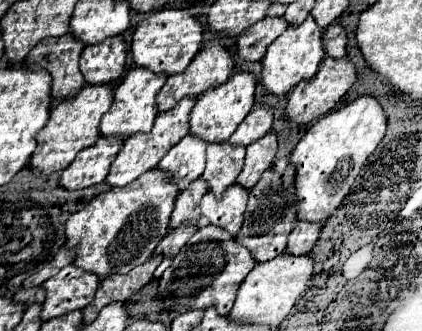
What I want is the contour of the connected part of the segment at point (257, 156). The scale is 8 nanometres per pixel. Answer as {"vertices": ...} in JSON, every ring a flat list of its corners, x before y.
{"vertices":[[268,132,268,136,264,136,262,140,256,140,254,144,250,144,250,148,246,148,244,170,240,172,236,182,246,190,250,190,260,180,264,170,272,166,276,150,278,150,278,144,276,144,274,132]]}

